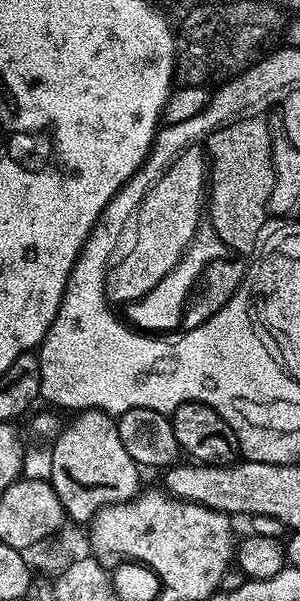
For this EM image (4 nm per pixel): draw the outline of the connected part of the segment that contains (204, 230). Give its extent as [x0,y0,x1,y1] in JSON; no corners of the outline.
[124,224,227,332]

